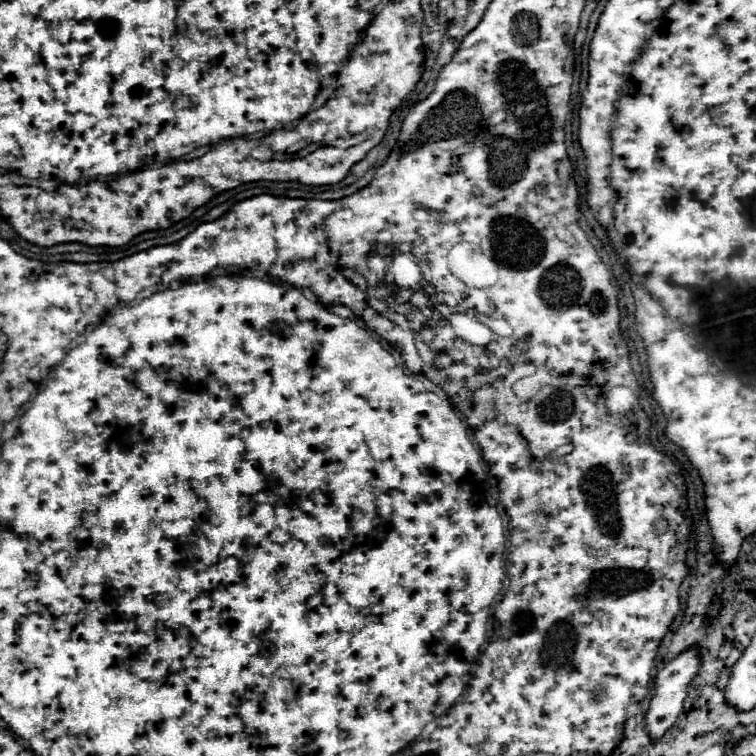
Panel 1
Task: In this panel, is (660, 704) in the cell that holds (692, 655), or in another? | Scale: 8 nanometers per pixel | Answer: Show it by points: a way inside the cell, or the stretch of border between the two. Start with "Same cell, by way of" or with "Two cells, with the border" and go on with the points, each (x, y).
Same cell, by way of (679, 680)

